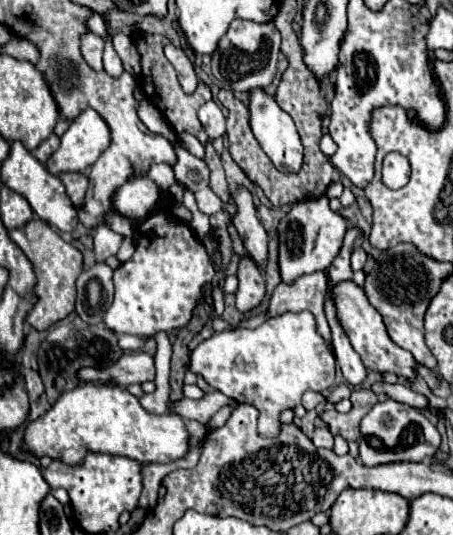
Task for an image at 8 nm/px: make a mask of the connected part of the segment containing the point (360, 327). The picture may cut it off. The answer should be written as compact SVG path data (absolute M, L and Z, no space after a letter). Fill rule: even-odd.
M344 281L334 287L334 295L336 295L336 311L338 311L340 325L346 331L346 335L350 337L350 343L352 343L354 351L362 357L364 365L378 373L388 371L388 373L404 375L412 383L416 379L416 359L390 339L386 325L382 321L382 315L370 305L364 291L354 281Z

